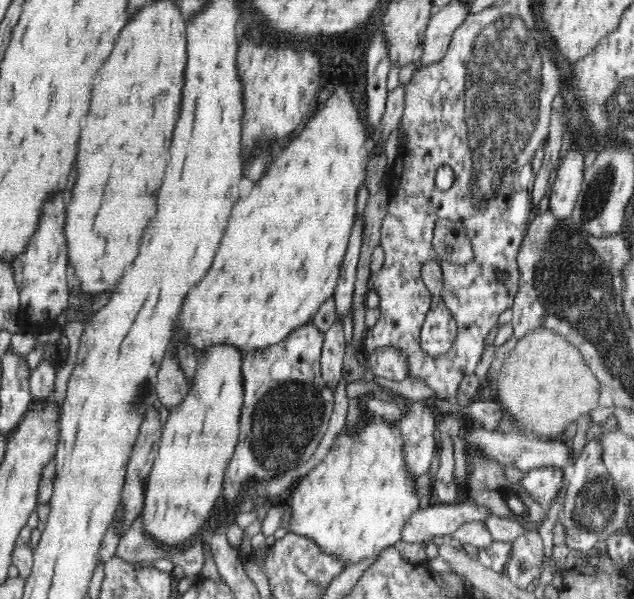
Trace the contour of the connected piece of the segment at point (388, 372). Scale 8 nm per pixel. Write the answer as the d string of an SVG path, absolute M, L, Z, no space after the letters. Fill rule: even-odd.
M378 347L369 353L368 370L374 376L401 381L408 376L408 361L406 355L394 347Z

